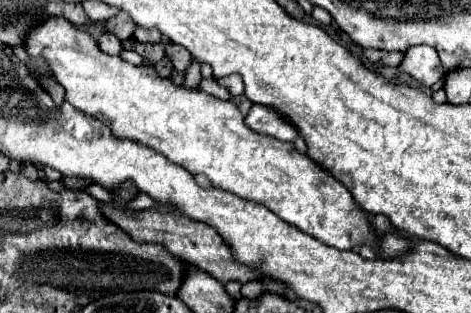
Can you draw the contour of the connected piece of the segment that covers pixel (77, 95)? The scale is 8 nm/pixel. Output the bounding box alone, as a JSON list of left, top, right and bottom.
[26,18,412,258]

